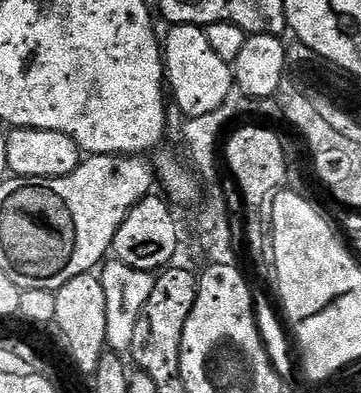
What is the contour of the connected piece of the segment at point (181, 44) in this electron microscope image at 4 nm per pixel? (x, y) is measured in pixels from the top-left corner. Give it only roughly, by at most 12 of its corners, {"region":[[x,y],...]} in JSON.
{"region":[[198,24],[164,34],[164,78],[187,115],[221,111],[231,63]]}

